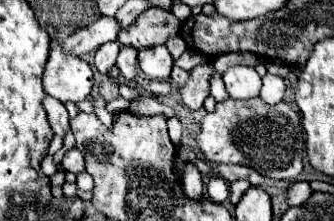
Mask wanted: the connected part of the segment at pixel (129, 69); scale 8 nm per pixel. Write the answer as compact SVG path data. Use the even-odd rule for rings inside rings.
M122 46L116 60L116 66L120 68L122 76L126 76L128 80L132 80L136 74L136 54L138 50L134 46Z

